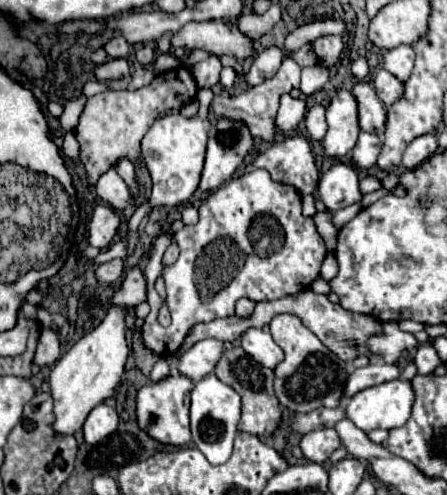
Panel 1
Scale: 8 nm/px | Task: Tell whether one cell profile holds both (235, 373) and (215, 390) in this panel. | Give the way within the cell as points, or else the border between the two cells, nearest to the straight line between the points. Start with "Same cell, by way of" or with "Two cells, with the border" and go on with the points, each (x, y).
Two cells, with the border (215, 373), (224, 384), (234, 388), (241, 396), (239, 431)

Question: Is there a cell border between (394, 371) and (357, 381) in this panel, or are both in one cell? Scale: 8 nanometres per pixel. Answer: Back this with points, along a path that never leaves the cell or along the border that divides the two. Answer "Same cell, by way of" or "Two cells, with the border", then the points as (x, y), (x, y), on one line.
Same cell, by way of (375, 369)

